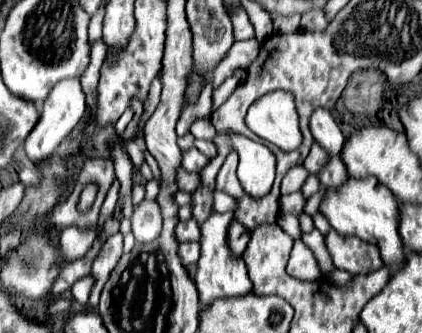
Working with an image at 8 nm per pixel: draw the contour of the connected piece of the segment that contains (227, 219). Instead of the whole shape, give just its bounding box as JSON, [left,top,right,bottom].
[195,211,251,305]

